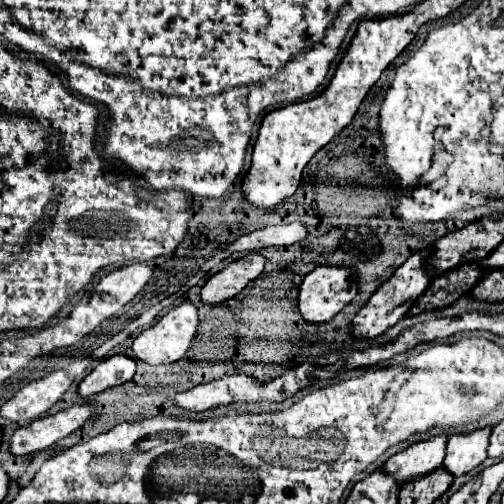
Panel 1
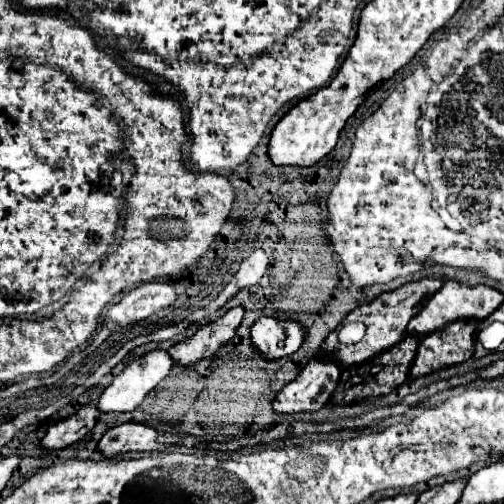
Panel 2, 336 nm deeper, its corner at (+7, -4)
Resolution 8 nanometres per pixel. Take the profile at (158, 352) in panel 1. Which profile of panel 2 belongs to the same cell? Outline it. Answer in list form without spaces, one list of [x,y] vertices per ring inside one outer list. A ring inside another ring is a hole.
[[[165,350],[149,352],[133,360],[115,380],[103,390],[97,400],[99,412],[133,412],[143,398],[163,380],[171,370],[171,360]]]

